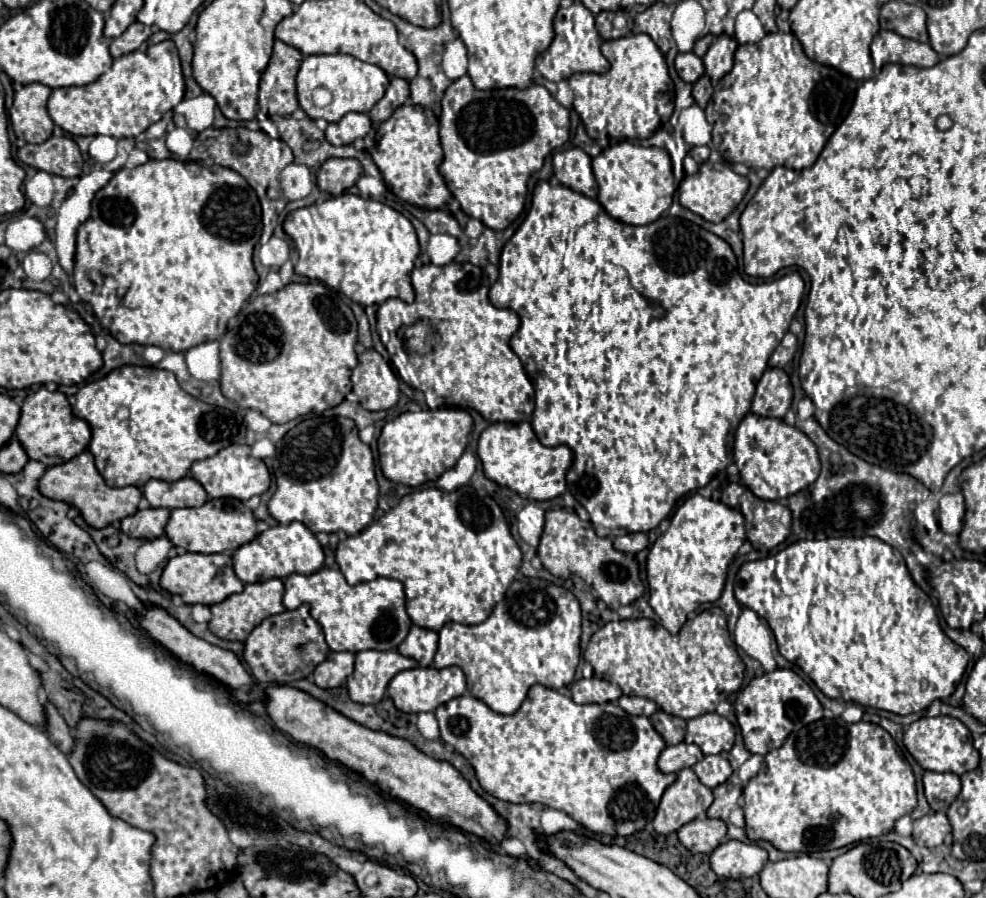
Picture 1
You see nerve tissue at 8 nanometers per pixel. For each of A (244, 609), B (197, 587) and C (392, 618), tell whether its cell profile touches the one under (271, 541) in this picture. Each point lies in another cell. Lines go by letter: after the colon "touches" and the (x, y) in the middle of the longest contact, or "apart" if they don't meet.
A: touches (264, 580)
B: touches (234, 570)
C: touches (305, 573)

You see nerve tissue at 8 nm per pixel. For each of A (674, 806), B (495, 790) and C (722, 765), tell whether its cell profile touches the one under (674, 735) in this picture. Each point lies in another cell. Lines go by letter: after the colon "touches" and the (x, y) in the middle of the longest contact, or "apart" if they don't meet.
A: apart
B: touches (657, 731)
C: apart

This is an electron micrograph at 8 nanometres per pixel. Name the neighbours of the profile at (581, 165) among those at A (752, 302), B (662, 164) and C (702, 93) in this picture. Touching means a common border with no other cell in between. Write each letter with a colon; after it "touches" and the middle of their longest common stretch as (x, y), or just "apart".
A: touches (574, 190)
B: touches (594, 177)
C: apart

